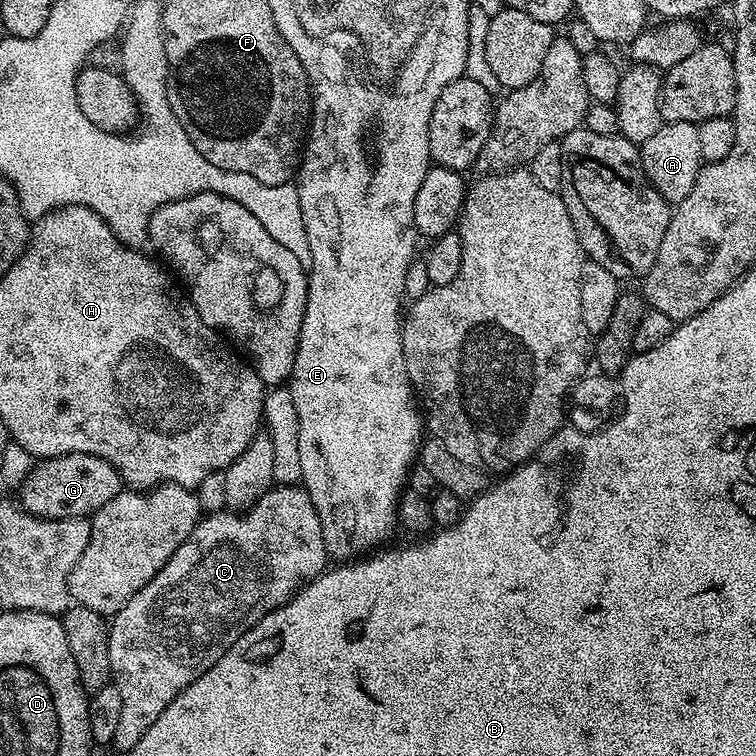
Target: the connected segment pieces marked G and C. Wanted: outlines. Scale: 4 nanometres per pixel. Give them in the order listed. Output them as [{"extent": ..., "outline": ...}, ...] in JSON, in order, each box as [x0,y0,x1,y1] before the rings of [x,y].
[{"extent":[18,452,122,520],"outline":[[[71,452],[41,459],[18,489],[18,500],[30,514],[47,520],[88,518],[122,491],[118,470],[97,456]]]},{"extent":[134,484,330,722],"outline":[[[281,484],[269,488],[268,492],[262,494],[262,498],[258,498],[258,502],[254,502],[254,506],[247,510],[216,510],[205,515],[196,523],[194,530],[186,538],[186,542],[178,546],[178,550],[182,550],[182,574],[174,580],[170,576],[164,576],[158,582],[158,594],[148,604],[148,616],[142,616],[142,624],[140,624],[142,630],[152,630],[152,634],[142,636],[142,654],[134,654],[134,662],[142,662],[142,672],[152,674],[152,690],[156,690],[154,722],[158,722],[158,714],[162,714],[162,710],[166,710],[166,706],[170,706],[170,702],[174,702],[174,698],[178,698],[178,694],[182,694],[182,690],[190,686],[190,682],[202,678],[202,674],[206,674],[206,670],[210,670],[210,666],[214,666],[214,662],[218,662],[218,658],[222,658],[222,654],[226,654],[226,650],[230,650],[230,646],[234,646],[234,642],[238,642],[238,638],[242,638],[246,630],[250,630],[259,620],[266,618],[266,614],[281,608],[308,581],[316,579],[330,564],[326,542],[322,538],[322,522],[318,518],[318,510],[314,510],[314,502],[310,500],[308,491],[303,486],[294,484]]]}]

